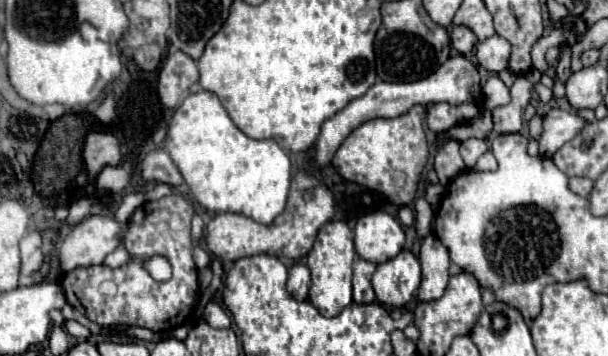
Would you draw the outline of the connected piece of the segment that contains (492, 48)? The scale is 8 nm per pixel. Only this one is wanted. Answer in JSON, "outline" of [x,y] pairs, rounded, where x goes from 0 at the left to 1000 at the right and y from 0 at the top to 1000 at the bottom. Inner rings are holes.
{"outline":[[[809,98],[799,115],[789,115],[783,132],[783,166],[786,177],[803,194],[803,199],[816,199],[822,205],[826,194],[836,188],[836,154],[839,154],[842,132],[839,121],[822,104],[822,98]]]}

